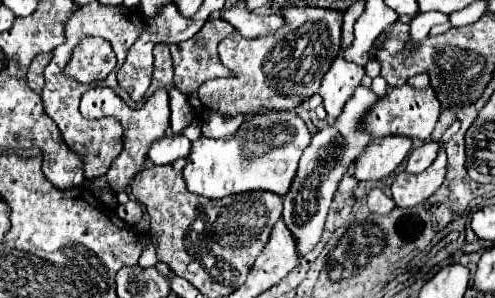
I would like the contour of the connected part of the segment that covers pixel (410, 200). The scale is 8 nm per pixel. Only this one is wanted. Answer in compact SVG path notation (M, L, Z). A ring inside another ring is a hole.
M441 147L433 165L425 169L423 173L411 175L407 171L401 171L395 177L391 185L393 201L397 203L397 207L415 207L423 203L427 197L431 197L441 187L445 179L445 171L447 171L447 157L445 157L445 149Z

